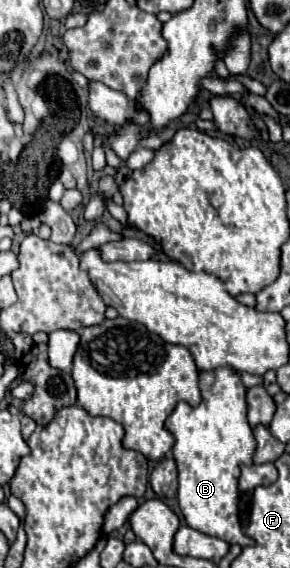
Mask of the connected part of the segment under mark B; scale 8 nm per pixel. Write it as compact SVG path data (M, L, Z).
M232 367L200 371L198 377L202 391L200 405L190 407L186 401L180 401L164 423L174 435L172 455L178 467L180 511L188 527L224 539L230 545L248 547L254 541L242 533L238 521L240 465L250 465L256 451L256 437L246 419L246 387L240 373Z

